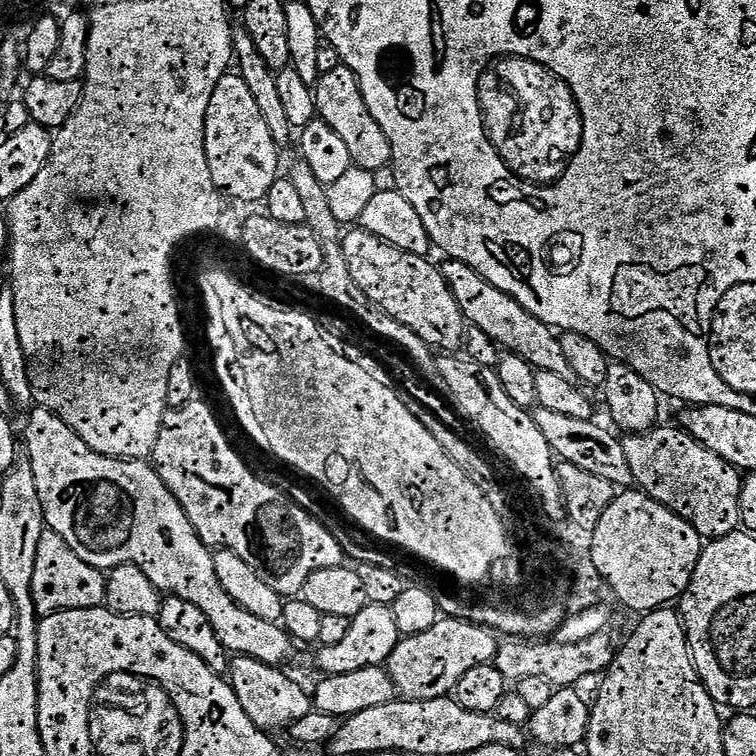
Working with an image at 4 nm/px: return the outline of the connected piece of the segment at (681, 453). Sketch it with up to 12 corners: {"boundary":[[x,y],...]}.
{"boundary":[[687,443],[631,453],[635,487],[720,540],[741,473]]}

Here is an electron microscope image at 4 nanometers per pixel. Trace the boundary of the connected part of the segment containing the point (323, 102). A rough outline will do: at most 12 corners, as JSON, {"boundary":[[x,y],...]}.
{"boundary":[[350,69],[315,85],[319,119],[357,169],[380,172],[392,144]]}

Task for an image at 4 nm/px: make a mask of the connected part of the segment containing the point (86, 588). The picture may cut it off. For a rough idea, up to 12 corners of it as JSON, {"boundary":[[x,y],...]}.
{"boundary":[[45,530],[34,558],[40,618],[100,610],[106,576]]}

